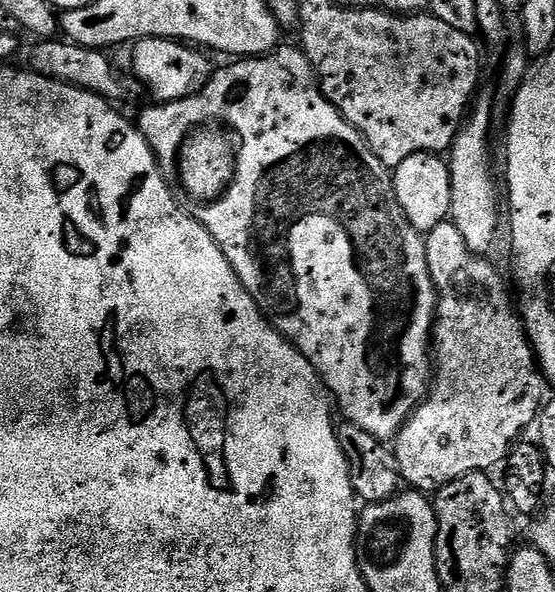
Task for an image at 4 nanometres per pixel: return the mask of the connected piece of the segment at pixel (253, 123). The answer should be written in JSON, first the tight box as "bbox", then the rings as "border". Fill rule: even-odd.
{"bbox":[139,56,437,440],"border":[[[254,56],[233,60],[230,66],[221,66],[209,78],[209,83],[196,92],[190,92],[185,97],[174,102],[157,102],[149,106],[141,114],[139,129],[141,135],[149,141],[149,146],[157,158],[162,171],[174,169],[179,147],[194,128],[202,124],[223,124],[226,122],[235,133],[241,137],[241,152],[239,148],[239,168],[234,169],[233,179],[226,186],[224,193],[208,204],[202,205],[201,211],[196,211],[195,217],[211,232],[215,244],[227,256],[227,264],[239,276],[243,288],[255,300],[262,314],[269,323],[288,338],[301,355],[317,370],[317,375],[328,393],[341,405],[348,421],[354,426],[371,432],[379,440],[396,439],[406,420],[417,409],[417,403],[429,392],[431,385],[431,331],[437,317],[437,289],[431,280],[431,272],[427,268],[427,252],[422,234],[407,220],[403,208],[393,191],[393,176],[390,167],[384,166],[379,156],[373,154],[372,148],[366,144],[365,135],[356,128],[330,104],[320,90],[304,86],[295,75],[289,71],[289,66],[281,58],[274,56]],[[269,210],[269,222],[257,222]]]}

